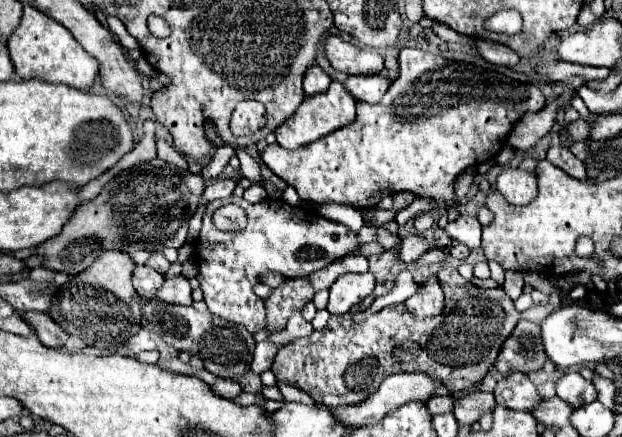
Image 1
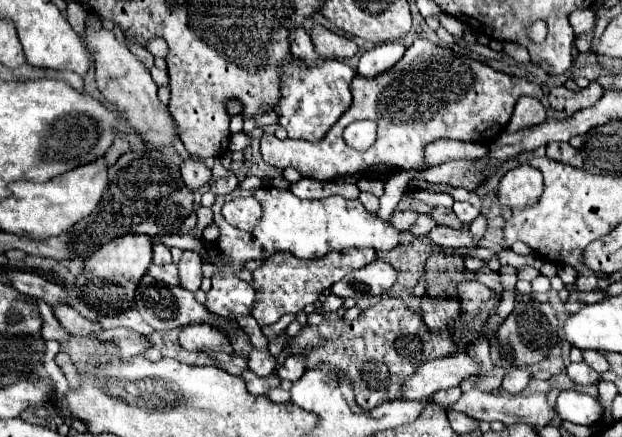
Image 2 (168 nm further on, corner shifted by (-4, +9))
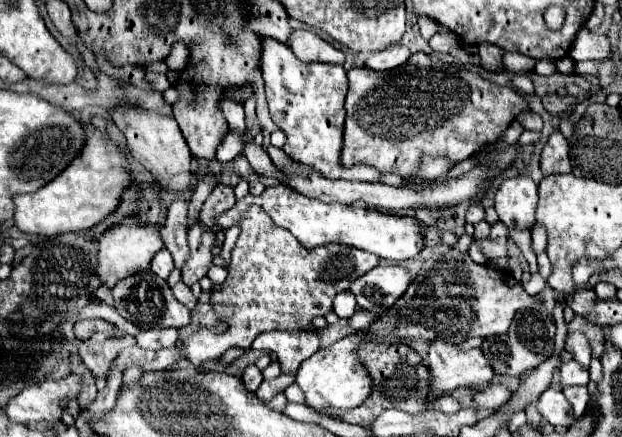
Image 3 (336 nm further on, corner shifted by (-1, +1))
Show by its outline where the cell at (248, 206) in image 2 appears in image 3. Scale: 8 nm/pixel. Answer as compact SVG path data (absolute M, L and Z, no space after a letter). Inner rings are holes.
M255 205L247 207L247 211L243 213L243 219L239 219L237 225L241 233L235 243L233 259L227 269L229 271L227 281L219 293L211 293L211 303L217 307L217 315L229 323L229 329L224 333L218 333L213 329L201 328L187 340L181 341L179 345L181 355L187 361L191 361L195 367L199 367L205 361L219 359L231 347L249 349L253 339L265 331L275 331L275 329L297 331L307 327L311 317L325 315L331 311L331 305L337 293L345 291L351 285L351 281L355 281L357 277L365 275L367 271L379 265L377 255L355 249L355 247L347 247L347 245L323 245L313 251L307 251L303 245L299 245L299 241L289 231L277 227L271 221L271 217L261 207L255 207Z

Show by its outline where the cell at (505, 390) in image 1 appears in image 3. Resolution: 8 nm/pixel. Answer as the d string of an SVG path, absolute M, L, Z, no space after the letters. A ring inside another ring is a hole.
M499 383L499 385L487 385L485 389L481 389L475 395L475 401L479 405L479 409L499 409L501 405L505 405L511 399L511 391L507 389L507 385Z

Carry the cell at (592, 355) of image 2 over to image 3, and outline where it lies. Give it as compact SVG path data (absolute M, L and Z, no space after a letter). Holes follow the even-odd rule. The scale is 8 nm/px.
M569 333L565 349L573 355L573 359L579 365L583 365L583 367L589 369L589 365L591 365L591 349L589 349L587 337L583 333Z

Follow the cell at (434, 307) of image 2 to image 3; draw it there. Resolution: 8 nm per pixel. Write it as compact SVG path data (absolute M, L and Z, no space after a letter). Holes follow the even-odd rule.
M435 339L435 341L431 341L431 347L429 347L429 375L431 375L431 385L429 385L427 399L435 401L437 397L451 393L453 389L459 389L459 387L469 387L469 389L481 391L485 385L491 383L495 371L491 367L491 363L485 359L485 355L481 353L481 349L461 351L457 345L453 345L445 339Z

